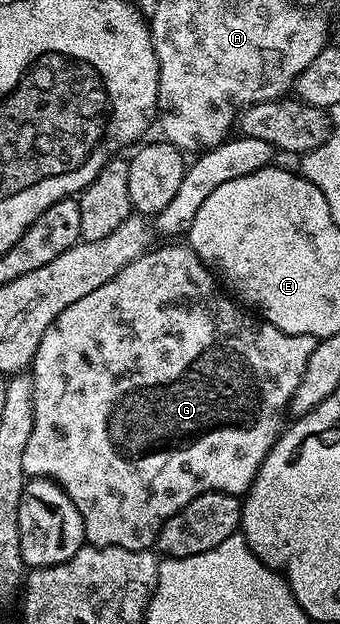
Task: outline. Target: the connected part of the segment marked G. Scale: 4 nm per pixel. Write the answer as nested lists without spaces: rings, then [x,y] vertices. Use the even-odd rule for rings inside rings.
[[[165,244],[169,245],[162,249],[150,248],[139,259],[127,263],[127,267],[123,267],[115,279],[107,279],[95,287],[95,291],[83,295],[83,299],[71,303],[67,311],[59,311],[55,323],[43,331],[39,351],[35,351],[31,366],[33,426],[31,439],[27,439],[27,451],[23,451],[23,471],[26,478],[45,477],[67,491],[71,503],[79,507],[86,542],[98,547],[152,550],[163,523],[171,519],[175,511],[187,507],[191,499],[204,493],[248,493],[267,451],[271,451],[283,432],[281,416],[286,416],[291,395],[295,395],[295,387],[299,387],[299,379],[303,379],[307,359],[311,359],[311,351],[315,351],[318,343],[318,338],[311,335],[279,331],[279,327],[242,308],[228,292],[223,291],[218,278],[188,244]]]

